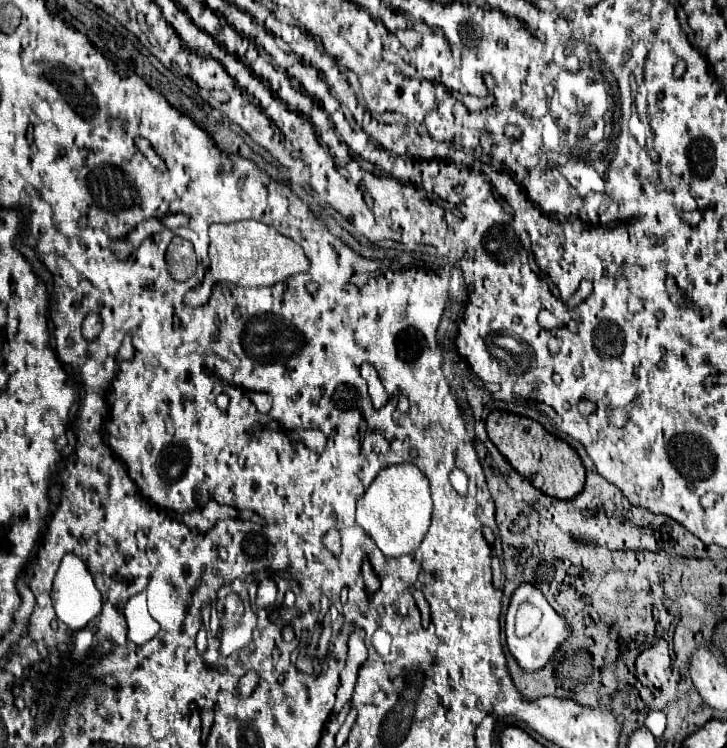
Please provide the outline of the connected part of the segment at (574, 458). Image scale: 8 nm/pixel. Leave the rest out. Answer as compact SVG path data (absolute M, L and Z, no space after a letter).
M492 411L486 419L486 431L490 441L500 449L510 465L546 495L558 499L574 499L582 493L586 483L586 469L578 453L562 439L548 433L538 421L506 411Z

